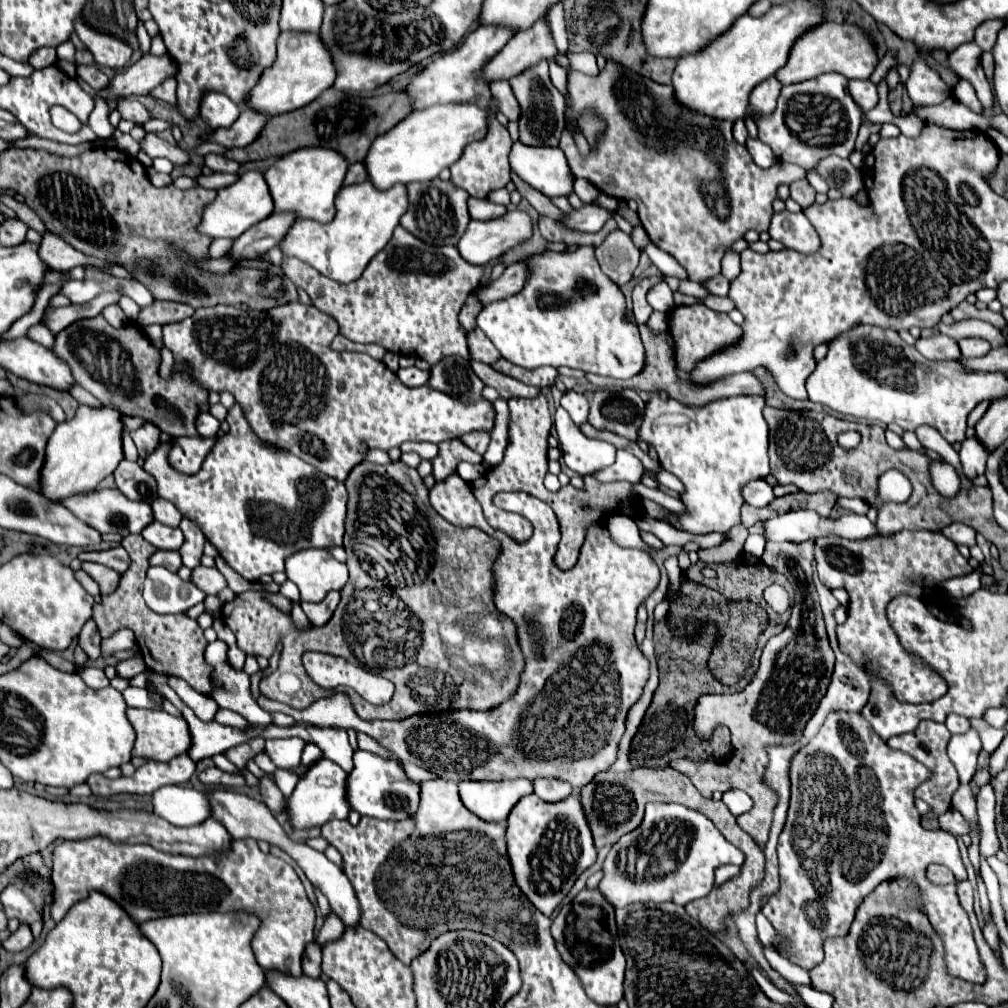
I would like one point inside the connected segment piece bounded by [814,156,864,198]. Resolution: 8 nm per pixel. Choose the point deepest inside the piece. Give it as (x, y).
(839, 173)

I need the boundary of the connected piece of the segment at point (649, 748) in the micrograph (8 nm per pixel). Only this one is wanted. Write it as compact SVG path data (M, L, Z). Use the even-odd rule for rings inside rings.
M700 636L694 642L672 638L672 642L660 650L660 660L658 660L660 684L656 688L652 704L646 710L640 730L636 732L636 738L632 740L630 762L634 768L666 768L670 766L672 760L678 758L686 758L692 762L704 762L704 760L722 762L724 758L728 758L728 754L732 754L732 742L726 728L718 728L708 742L698 740L692 728L692 708L696 700L702 694L728 692L728 688L722 686L706 666L710 650L712 650L710 636Z

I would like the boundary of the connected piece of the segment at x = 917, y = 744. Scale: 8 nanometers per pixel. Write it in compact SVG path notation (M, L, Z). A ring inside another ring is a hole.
M924 720L920 722L920 726L908 734L900 734L900 736L892 736L886 744L894 750L900 750L900 752L906 752L910 754L912 758L920 760L928 770L930 770L930 778L928 782L920 784L916 790L914 790L914 796L916 798L922 798L924 802L928 802L930 806L930 818L938 818L942 816L944 812L950 810L950 800L952 800L952 794L958 790L958 774L956 774L956 768L952 766L948 754L946 754L946 744L950 740L950 732L946 730L944 724L938 724L938 722L932 722L932 720Z

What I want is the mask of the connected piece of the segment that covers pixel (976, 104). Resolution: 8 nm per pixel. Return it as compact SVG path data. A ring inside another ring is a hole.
M960 80L960 82L954 86L952 94L954 94L954 98L956 98L958 102L962 102L964 106L968 106L972 112L982 114L982 104L980 104L980 100L976 98L976 92L974 92L974 88L972 88L972 84L970 84L968 80Z

